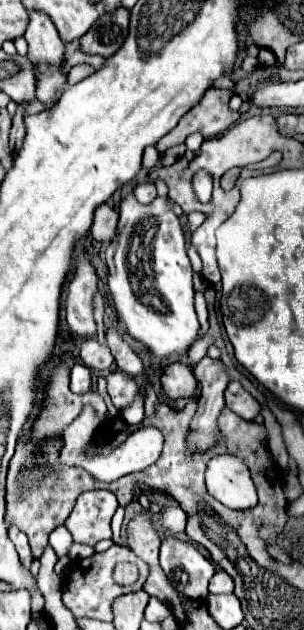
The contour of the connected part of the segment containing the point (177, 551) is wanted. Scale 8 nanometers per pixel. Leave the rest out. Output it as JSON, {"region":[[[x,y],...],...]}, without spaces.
{"region":[[[167,537],[161,543],[159,559],[167,579],[171,581],[171,585],[175,585],[177,593],[191,597],[191,601],[205,599],[209,595],[207,585],[215,575],[215,567],[193,545],[177,537]]]}

